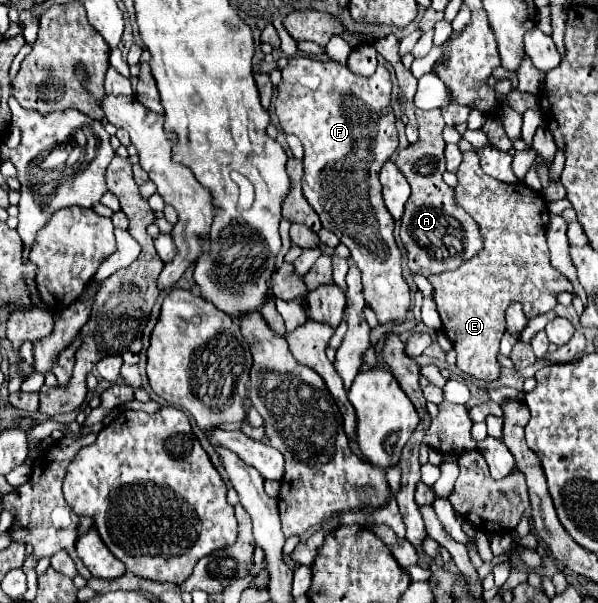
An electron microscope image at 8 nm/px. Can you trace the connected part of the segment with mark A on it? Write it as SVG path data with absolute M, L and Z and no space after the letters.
M415 111L415 117L419 123L419 141L399 151L395 157L395 165L411 185L411 197L401 217L401 241L407 251L407 265L411 273L431 277L455 271L471 259L471 255L477 255L483 249L483 235L479 225L455 203L453 189L443 183L445 141L441 131L445 121L441 111Z

